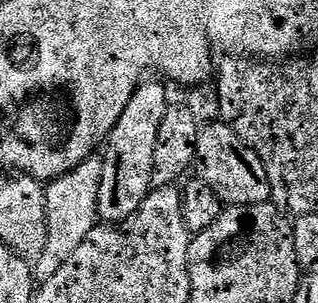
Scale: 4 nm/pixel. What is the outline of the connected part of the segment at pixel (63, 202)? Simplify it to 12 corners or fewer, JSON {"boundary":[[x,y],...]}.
{"boundary":[[99,154],[46,185],[45,250],[36,281],[53,278],[97,227]]}

